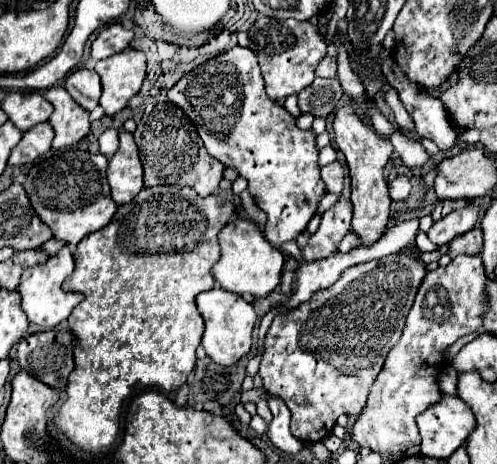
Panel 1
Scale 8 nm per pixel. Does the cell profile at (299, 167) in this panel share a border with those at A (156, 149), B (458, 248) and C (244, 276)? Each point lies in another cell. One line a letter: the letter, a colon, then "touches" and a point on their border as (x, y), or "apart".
A: touches (197, 132)
B: apart
C: touches (268, 241)

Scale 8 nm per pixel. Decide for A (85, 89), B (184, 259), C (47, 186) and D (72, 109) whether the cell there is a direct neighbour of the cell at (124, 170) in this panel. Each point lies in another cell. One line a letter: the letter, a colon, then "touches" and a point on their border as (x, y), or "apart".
A: apart
B: touches (133, 198)
C: touches (109, 184)
D: apart

